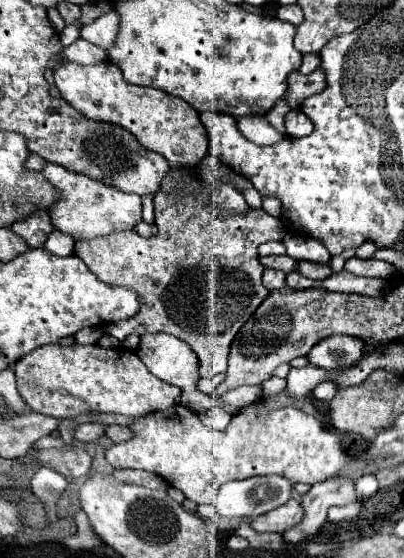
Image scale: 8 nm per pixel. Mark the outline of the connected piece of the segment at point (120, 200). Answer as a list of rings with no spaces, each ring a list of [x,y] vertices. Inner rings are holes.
[[[48,164],[42,174],[60,190],[62,200],[50,210],[52,224],[56,230],[72,234],[76,240],[86,240],[94,236],[108,236],[116,230],[132,230],[142,220],[142,200],[136,194],[124,194],[112,186],[90,180],[88,176],[68,172],[58,164]]]

